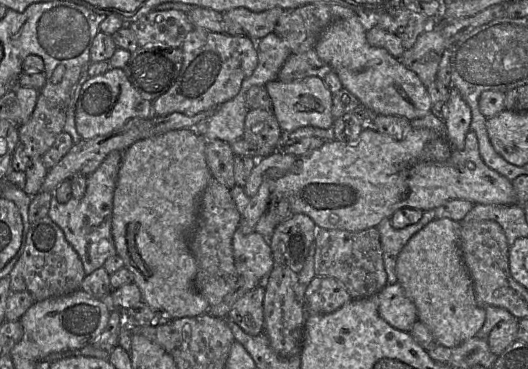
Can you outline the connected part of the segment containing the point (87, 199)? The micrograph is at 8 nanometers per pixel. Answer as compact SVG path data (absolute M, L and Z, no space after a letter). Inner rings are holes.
M111 152L100 167L87 176L87 188L82 199L72 197L62 204L52 193L48 215L62 229L67 242L79 255L86 276L103 267L109 257L117 255L111 229L113 196L122 158L123 152Z

